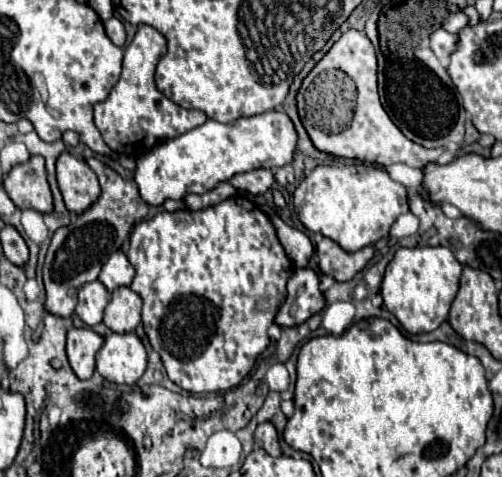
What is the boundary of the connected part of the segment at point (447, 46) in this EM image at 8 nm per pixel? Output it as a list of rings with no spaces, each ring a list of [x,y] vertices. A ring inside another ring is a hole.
[[[437,29],[431,35],[431,49],[443,63],[447,61],[449,53],[453,53],[455,47],[457,47],[457,35],[455,33],[447,33],[445,29]]]

